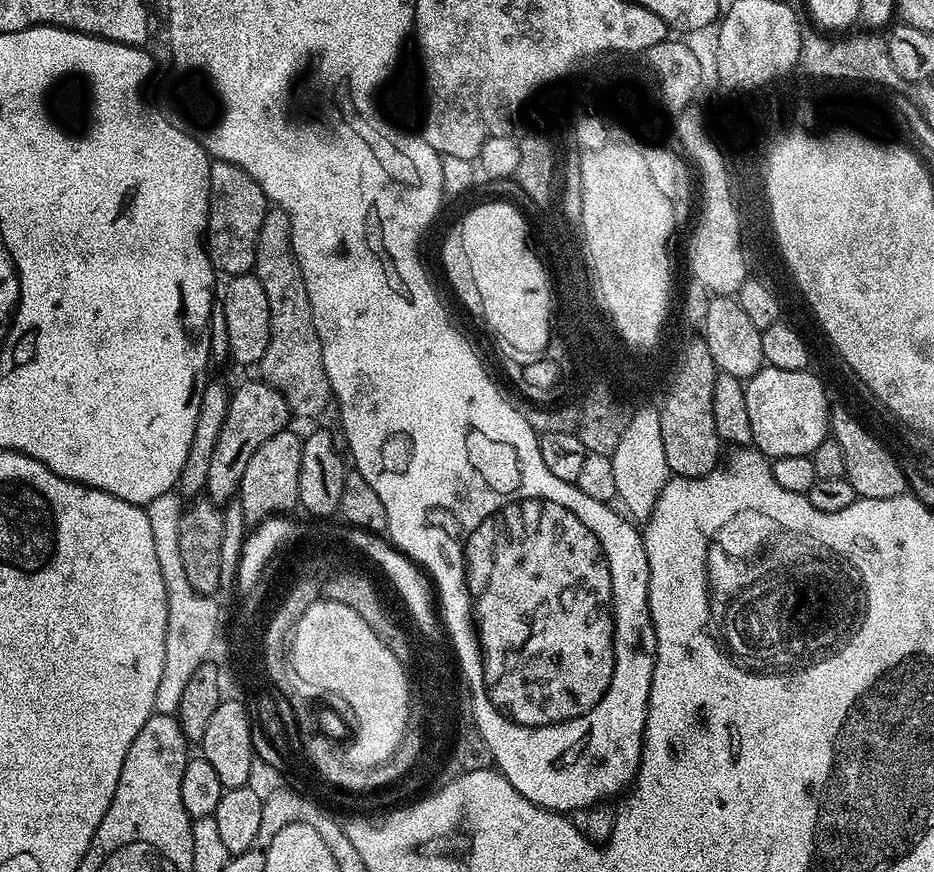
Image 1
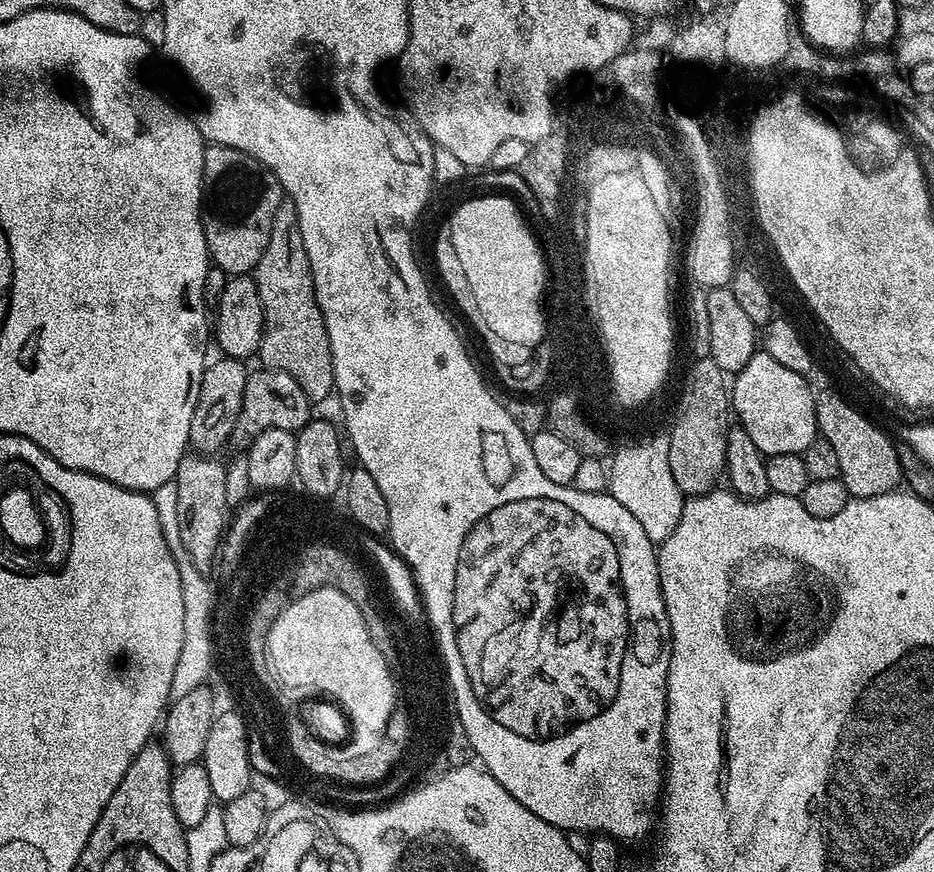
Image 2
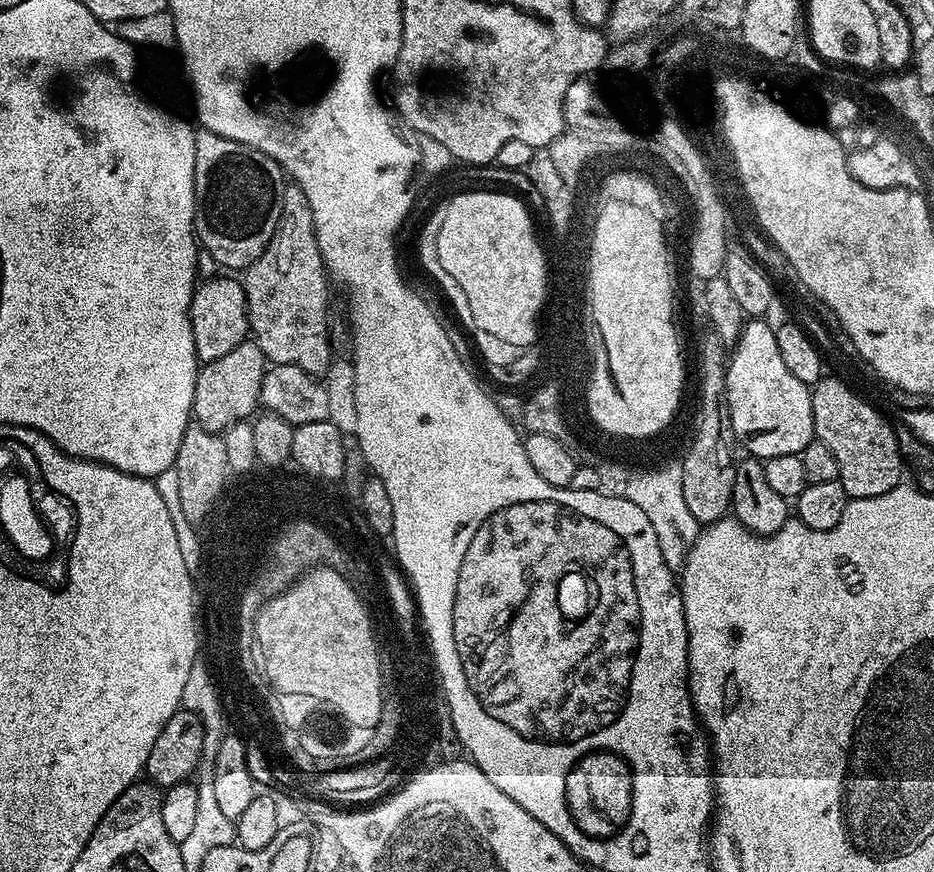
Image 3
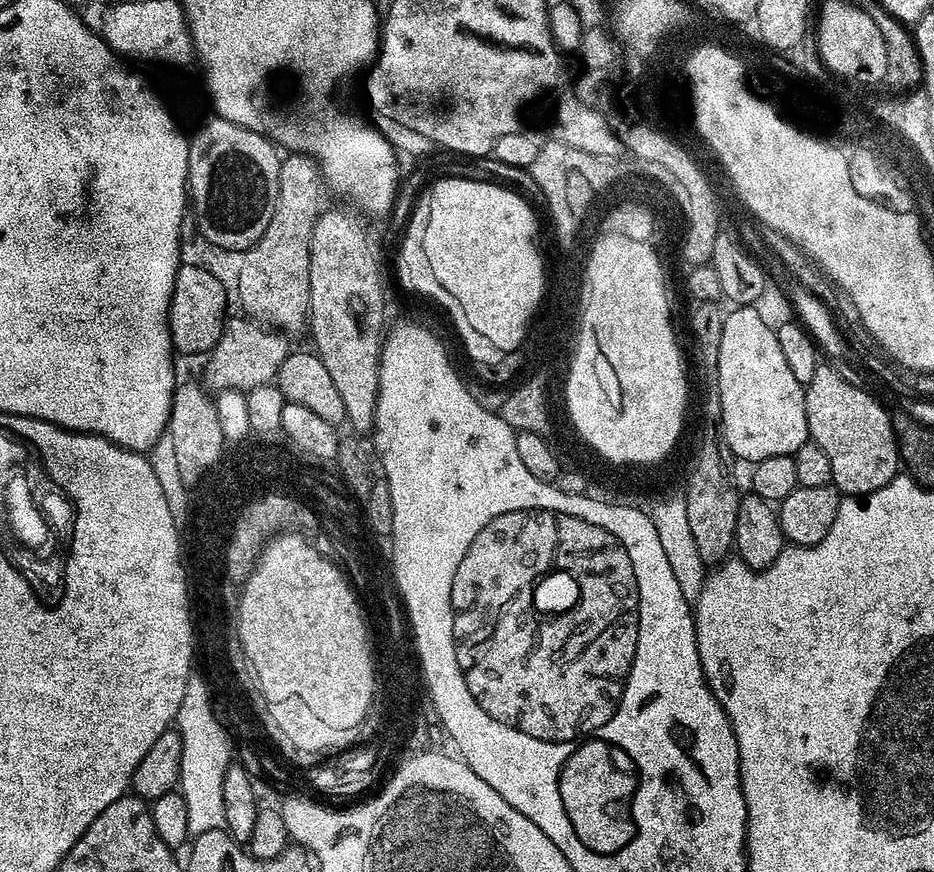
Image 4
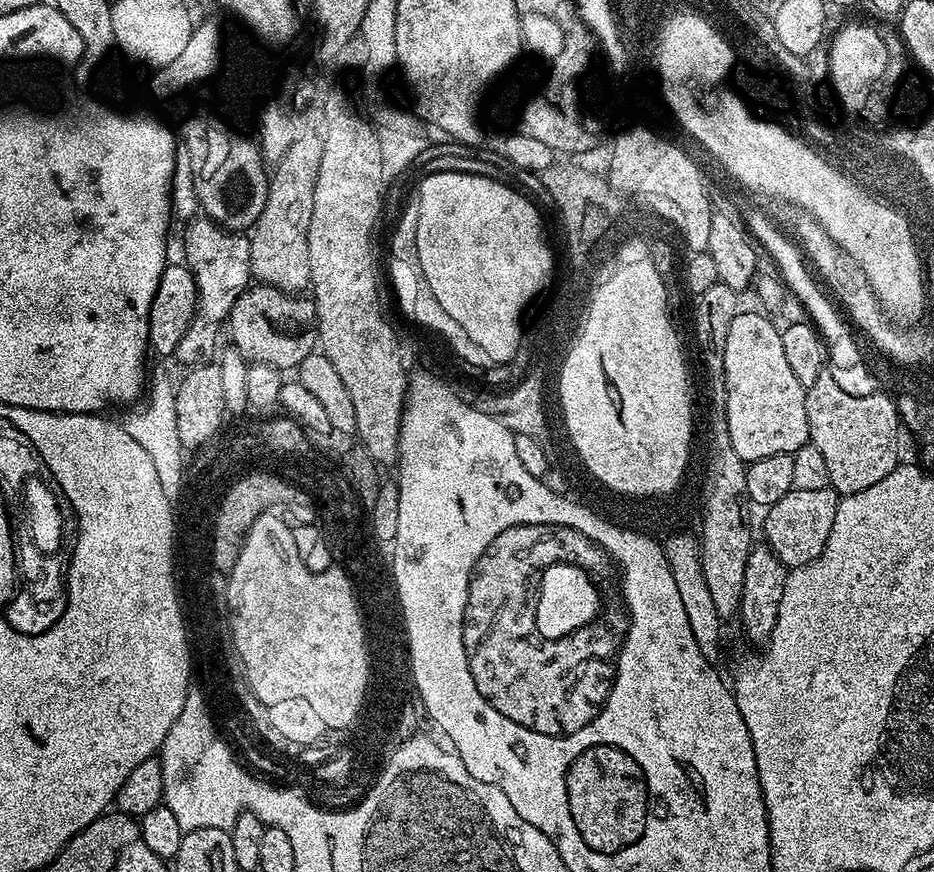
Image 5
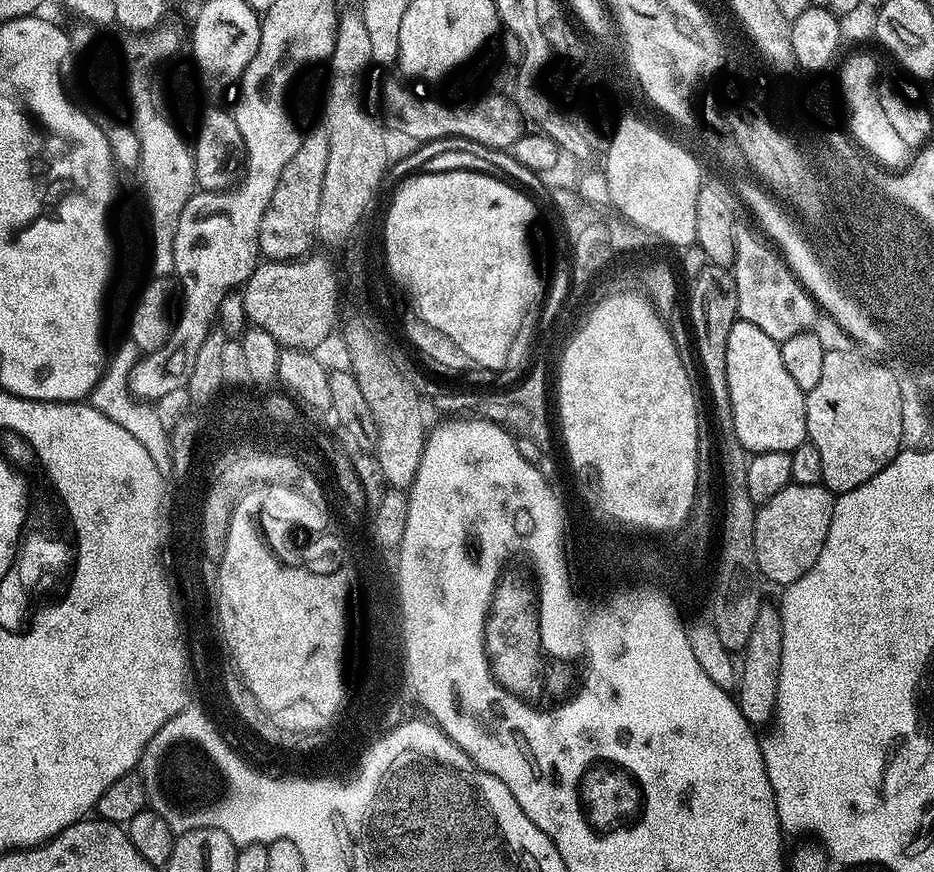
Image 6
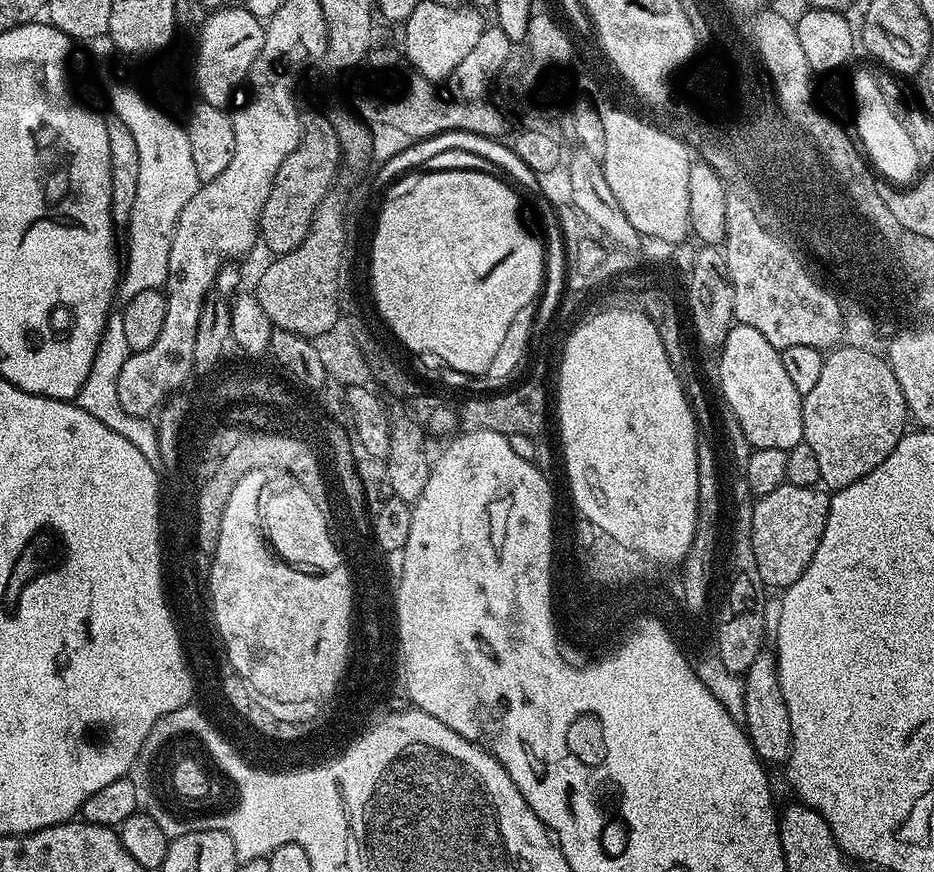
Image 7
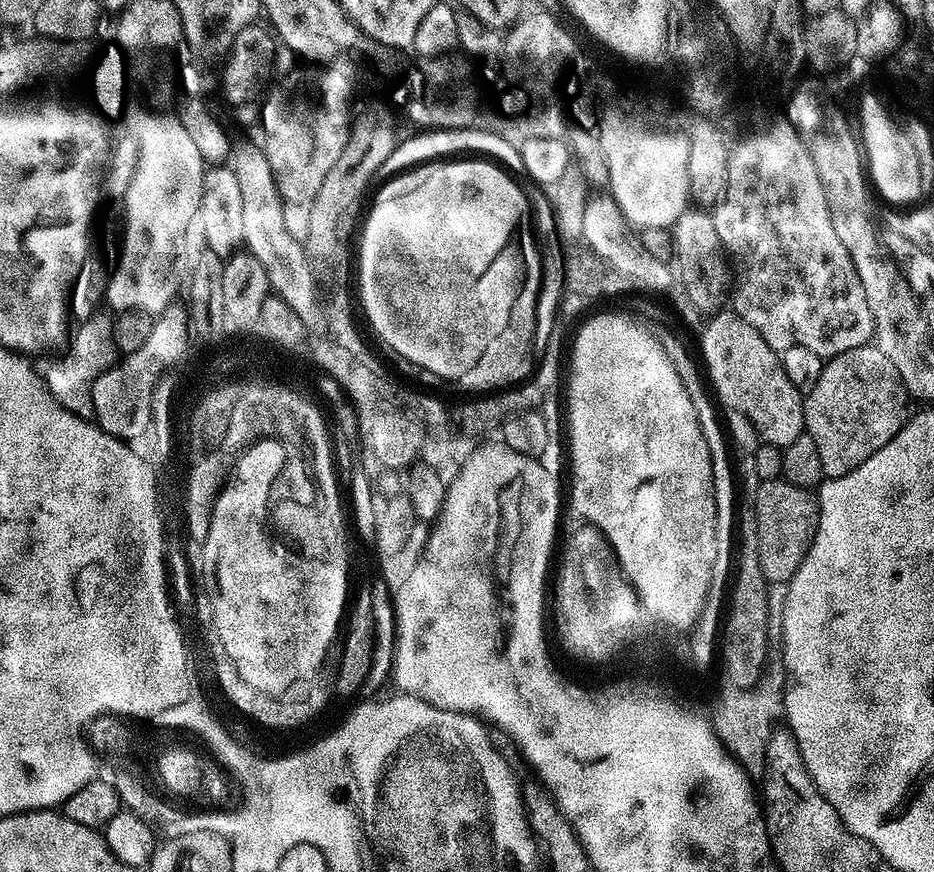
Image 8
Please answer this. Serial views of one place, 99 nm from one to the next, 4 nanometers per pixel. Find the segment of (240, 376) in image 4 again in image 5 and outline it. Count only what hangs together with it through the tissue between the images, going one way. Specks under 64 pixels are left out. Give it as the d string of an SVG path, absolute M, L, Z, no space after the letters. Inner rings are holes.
M257 283L244 289L236 299L226 321L227 331L232 331L231 343L237 348L245 360L257 364L270 364L281 370L299 369L300 364L317 347L316 306L311 299L300 294L284 292L281 288L272 288L269 284Z

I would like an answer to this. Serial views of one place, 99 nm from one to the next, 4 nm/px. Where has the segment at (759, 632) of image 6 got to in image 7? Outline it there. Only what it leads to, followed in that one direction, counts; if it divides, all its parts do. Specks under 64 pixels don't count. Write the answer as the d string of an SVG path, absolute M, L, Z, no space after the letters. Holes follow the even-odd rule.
M762 650L754 662L750 662L742 676L745 690L745 710L742 717L749 740L765 765L783 765L792 752L790 710L786 710L786 698L782 694L780 674L776 670L776 657L771 651Z

